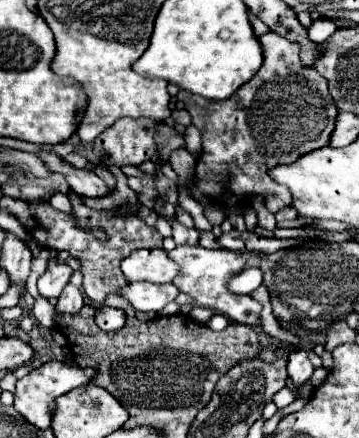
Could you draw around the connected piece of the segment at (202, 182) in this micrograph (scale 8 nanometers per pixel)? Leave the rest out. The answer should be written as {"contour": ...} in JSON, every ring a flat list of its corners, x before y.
{"contour":[[275,32,263,34,259,42,263,46,263,56,265,56,263,66,259,68,257,76,253,76,253,80,241,86,233,96,225,100,207,100,187,90,179,90,177,94,177,98,185,102,185,108,191,114,193,124,201,130,203,138,203,154,197,158,195,180,189,184,189,188,185,188,185,192,191,198,193,192,199,192,203,198,223,200,219,204,227,206,237,206,243,204,241,200,249,200,251,196,261,196,265,200,267,210,277,214,279,210,291,206,293,198,291,192,284,185,271,180,267,172,279,164,293,164,293,160,301,158,303,154,327,146,335,130,337,108,329,94,327,80,323,80,323,76,315,68,303,68,299,58,299,44,289,42,287,38]]}

